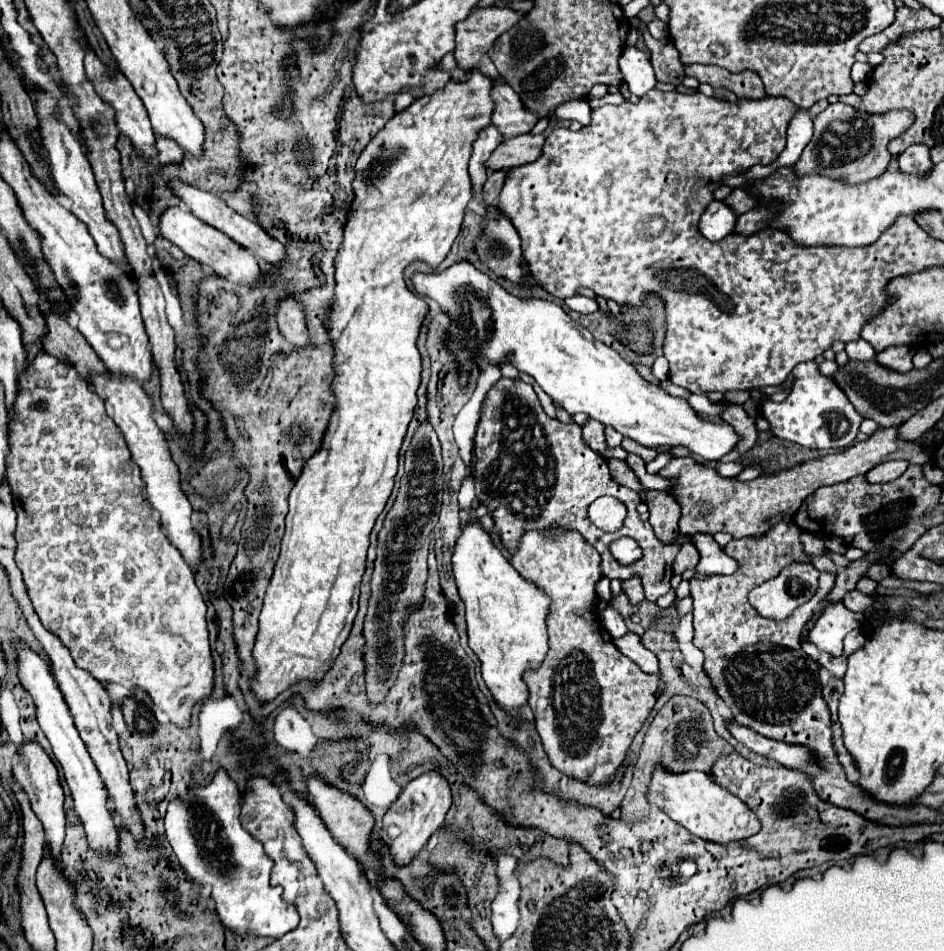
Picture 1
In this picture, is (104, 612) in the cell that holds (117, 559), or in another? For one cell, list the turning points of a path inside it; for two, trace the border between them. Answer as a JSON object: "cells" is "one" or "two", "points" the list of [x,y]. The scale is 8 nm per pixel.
{"cells":"one","points":[[112,563],[126,599],[109,612]]}

